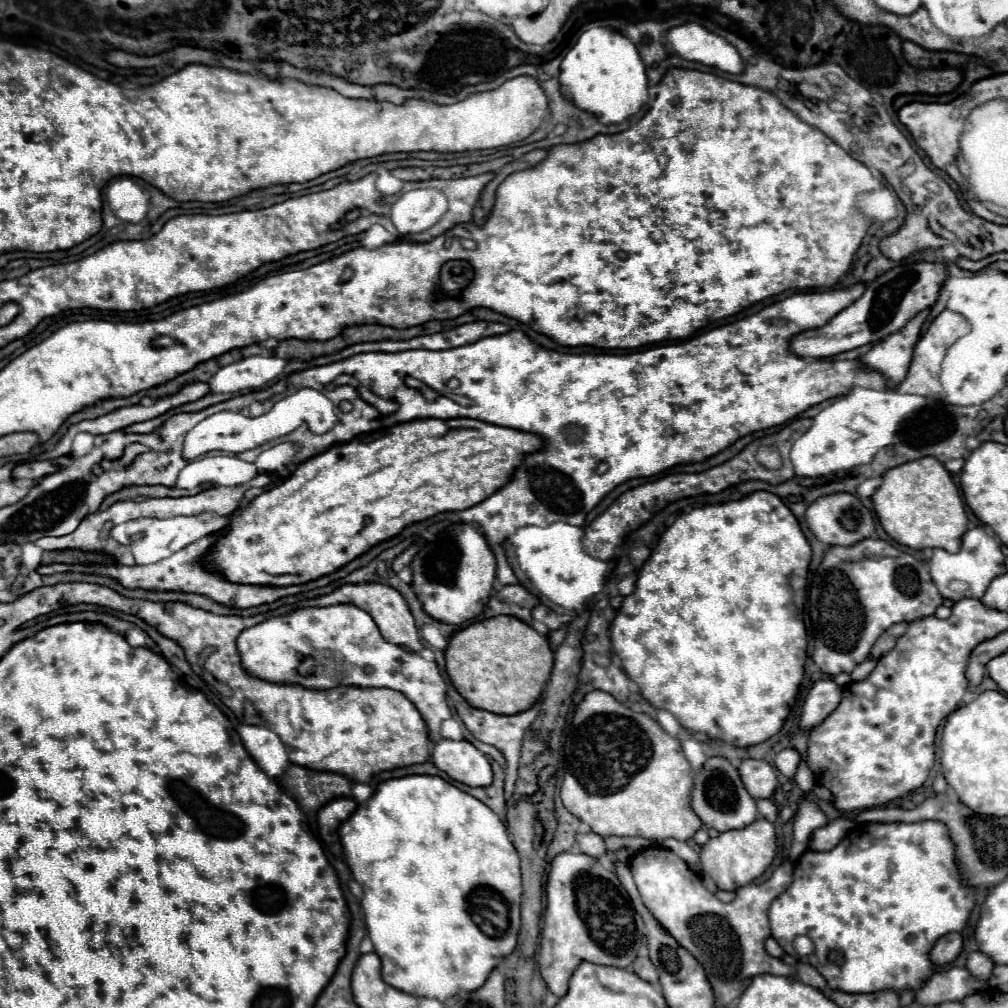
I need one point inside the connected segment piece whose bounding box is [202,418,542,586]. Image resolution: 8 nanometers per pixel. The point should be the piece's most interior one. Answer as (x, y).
(334, 507)

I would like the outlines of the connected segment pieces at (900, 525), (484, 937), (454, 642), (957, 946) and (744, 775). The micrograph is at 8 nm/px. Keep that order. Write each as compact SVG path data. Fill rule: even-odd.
M926 456L888 470L884 474L882 486L872 494L872 504L884 532L894 542L912 550L960 550L960 540L968 526L966 508L950 474L936 458Z
M404 776L404 778L392 778L382 782L376 792L370 796L370 800L362 802L356 812L340 826L340 842L344 846L346 862L356 878L356 882L364 888L364 898L362 898L362 910L364 910L364 920L366 920L366 930L368 936L372 932L372 944L376 954L382 960L382 980L396 990L402 990L406 994L412 994L416 998L436 998L440 1002L446 1002L448 998L456 996L458 992L474 992L484 984L484 980L490 976L490 972L500 964L500 956L512 954L518 942L518 930L520 930L520 908L510 908L520 904L520 894L522 894L522 880L520 880L520 856L510 842L506 834L504 822L480 800L474 796L458 790L450 782L442 780L440 776ZM480 886L494 888L496 892L502 894L504 902L508 908L468 908L468 896Z
M496 616L470 624L450 638L444 654L446 672L458 694L474 708L504 716L532 708L554 666L554 654L546 636L540 636L532 626L514 616Z
M950 932L942 936L932 948L932 962L936 966L946 966L960 954L960 950L962 950L962 934Z
M744 760L738 768L740 778L744 780L744 786L748 788L748 794L754 800L760 798L772 798L778 780L774 768L764 760Z

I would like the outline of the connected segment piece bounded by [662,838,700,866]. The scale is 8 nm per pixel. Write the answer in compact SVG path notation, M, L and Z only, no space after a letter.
M668 838L662 844L664 844L664 848L670 848L672 852L676 852L676 856L680 856L688 866L692 866L692 864L696 864L700 860L698 852L694 852L694 848L688 842L680 842L680 840Z

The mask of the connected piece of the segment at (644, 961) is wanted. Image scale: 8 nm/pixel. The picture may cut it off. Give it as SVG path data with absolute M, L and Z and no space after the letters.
M638 956L636 958L636 964L632 964L632 972L638 978L642 978L642 980L646 980L650 984L656 984L658 982L658 972L656 972L654 964L646 956Z

